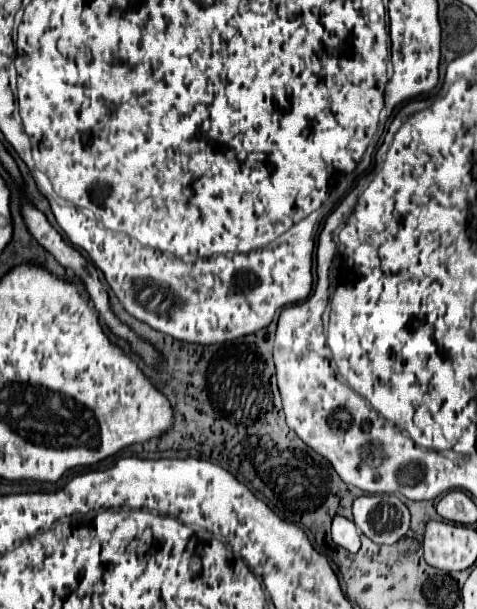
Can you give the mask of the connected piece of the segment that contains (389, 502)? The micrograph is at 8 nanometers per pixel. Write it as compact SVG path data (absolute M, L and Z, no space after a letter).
M361 495L353 503L353 521L377 545L393 545L409 531L409 509L395 495Z

